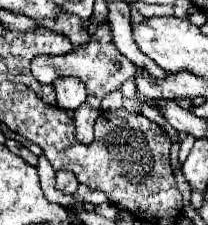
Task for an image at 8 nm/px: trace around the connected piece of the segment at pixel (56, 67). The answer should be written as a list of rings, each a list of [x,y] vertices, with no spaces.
[[[102,24],[92,36],[90,42],[86,46],[78,46],[74,48],[72,54],[64,54],[64,56],[38,56],[32,60],[32,74],[38,82],[42,84],[52,84],[56,78],[60,76],[76,76],[86,84],[88,94],[96,96],[96,98],[106,98],[110,92],[120,90],[120,86],[124,84],[124,80],[128,80],[130,76],[134,76],[138,72],[138,68],[118,52],[118,48],[112,42],[112,32],[108,24]]]

